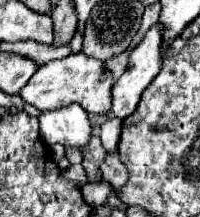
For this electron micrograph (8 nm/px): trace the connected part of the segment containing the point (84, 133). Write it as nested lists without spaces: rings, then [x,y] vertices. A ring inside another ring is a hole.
[[[64,106],[58,112],[42,112],[40,120],[40,138],[52,146],[62,144],[66,148],[86,148],[92,138],[92,124],[82,106]]]

